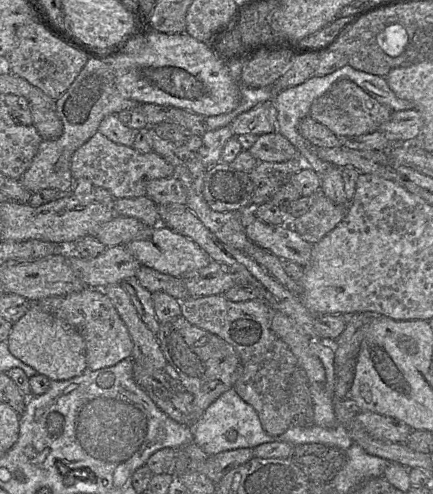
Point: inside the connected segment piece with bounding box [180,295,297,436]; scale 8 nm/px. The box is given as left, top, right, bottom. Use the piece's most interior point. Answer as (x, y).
(266, 362)

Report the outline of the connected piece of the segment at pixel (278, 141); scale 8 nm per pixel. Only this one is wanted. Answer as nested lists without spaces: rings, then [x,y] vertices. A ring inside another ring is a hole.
[[[277,131],[258,136],[248,151],[258,161],[285,162],[300,159],[298,149]]]

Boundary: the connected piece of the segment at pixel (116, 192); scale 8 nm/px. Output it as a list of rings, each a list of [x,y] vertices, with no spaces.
[[[99,131],[75,151],[71,158],[70,168],[73,179],[87,178],[94,186],[108,190],[115,199],[146,196],[146,185],[150,180],[174,175],[174,167],[153,150],[148,153],[140,153],[133,147],[114,143]]]

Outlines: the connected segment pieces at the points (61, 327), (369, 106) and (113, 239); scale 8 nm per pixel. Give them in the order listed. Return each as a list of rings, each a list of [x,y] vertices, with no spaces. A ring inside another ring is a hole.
[[[32,303],[27,313],[12,325],[7,339],[10,353],[50,380],[65,381],[87,368],[86,343],[77,329]]]
[[[348,79],[335,82],[310,107],[310,116],[341,138],[360,136],[376,131],[390,118],[392,112],[392,109],[378,102]]]
[[[115,216],[111,221],[99,227],[95,237],[106,247],[127,245],[146,226],[136,218]]]

